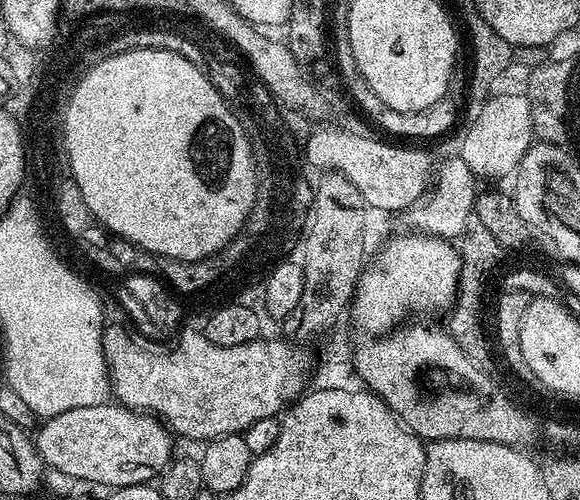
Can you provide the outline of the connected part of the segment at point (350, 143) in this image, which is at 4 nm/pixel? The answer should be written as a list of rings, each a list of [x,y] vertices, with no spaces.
[[[344,126],[320,131],[320,137],[312,139],[312,160],[317,164],[342,167],[344,172],[348,173],[348,176],[352,177],[352,180],[355,180],[356,184],[360,186],[361,192],[365,193],[372,204],[394,207],[398,213],[403,213],[411,208],[429,191],[434,179],[434,164],[432,168],[432,160],[426,153],[419,152],[416,148],[397,148],[397,145],[392,142],[389,146],[384,147],[383,144],[373,144],[373,141],[350,136],[347,132],[348,128]]]

